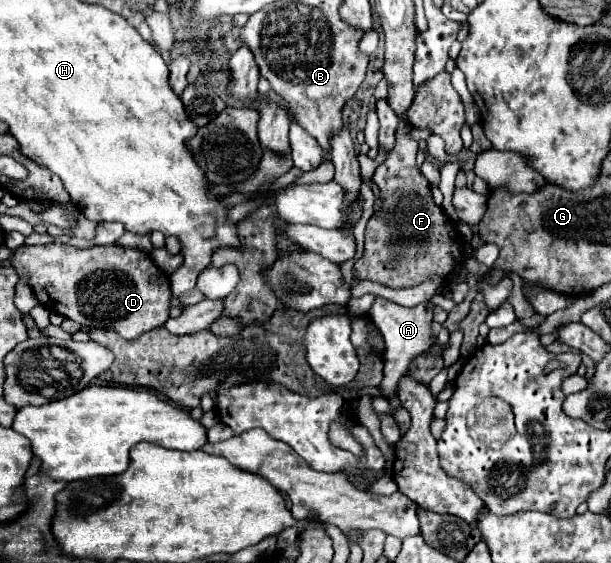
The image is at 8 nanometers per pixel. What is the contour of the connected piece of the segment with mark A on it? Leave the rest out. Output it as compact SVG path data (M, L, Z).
M376 298L374 306L370 308L370 320L380 328L382 336L384 336L384 380L380 384L380 388L386 392L386 398L392 398L398 386L398 380L404 376L410 358L414 358L416 354L424 354L428 348L432 348L436 344L434 340L434 332L432 332L432 314L428 314L428 304L418 304L414 308L404 308L398 306L390 300L384 298Z

